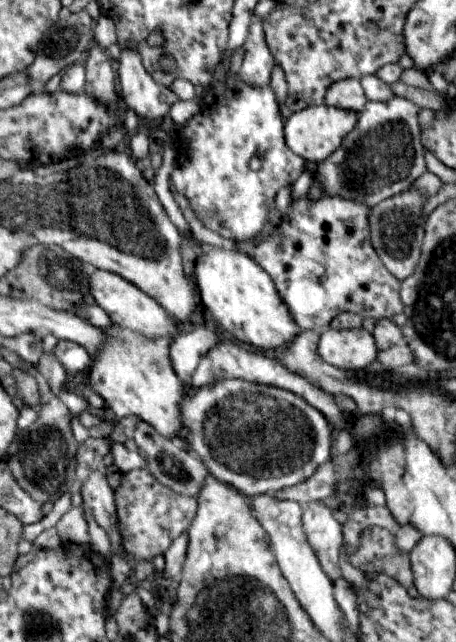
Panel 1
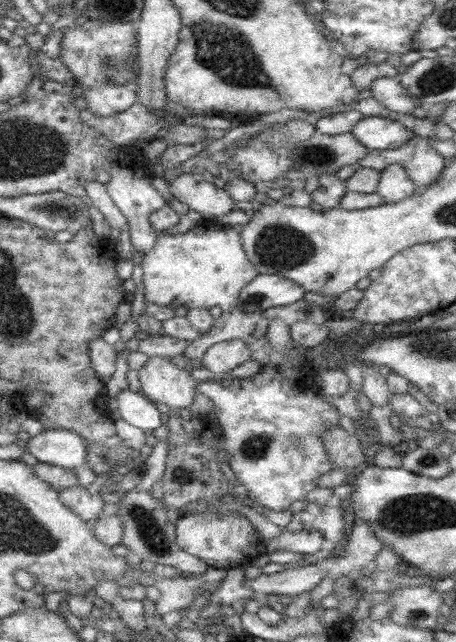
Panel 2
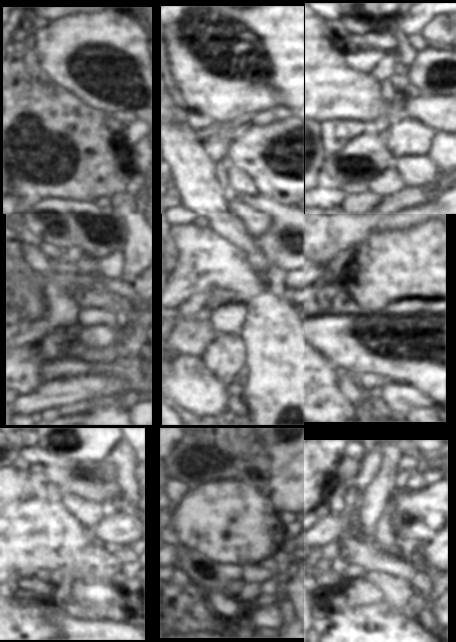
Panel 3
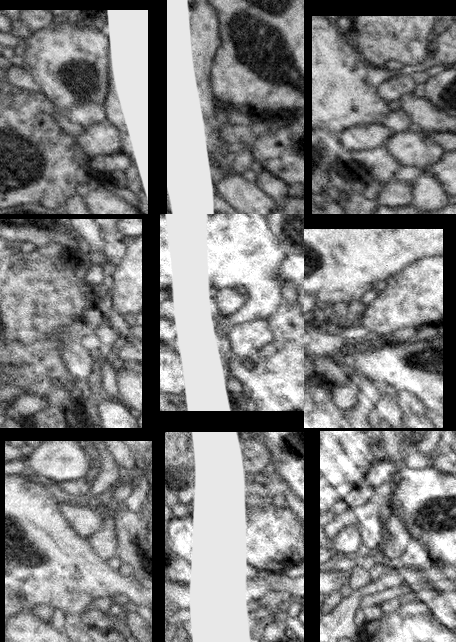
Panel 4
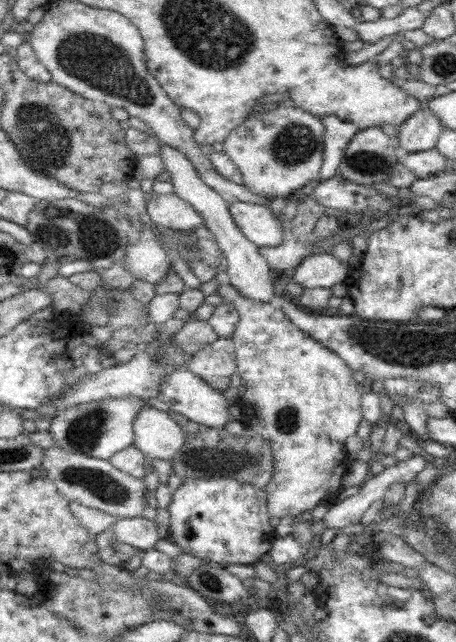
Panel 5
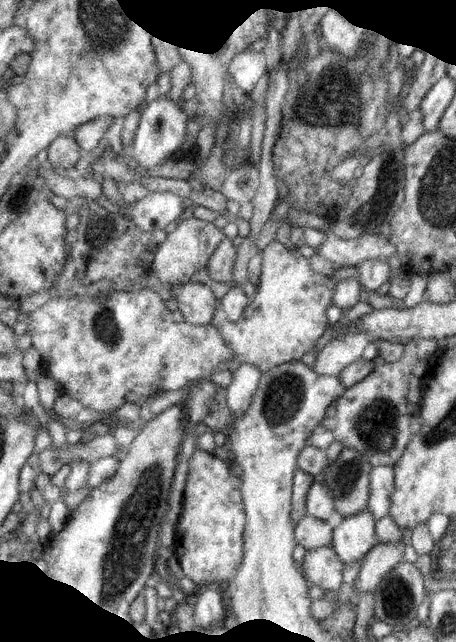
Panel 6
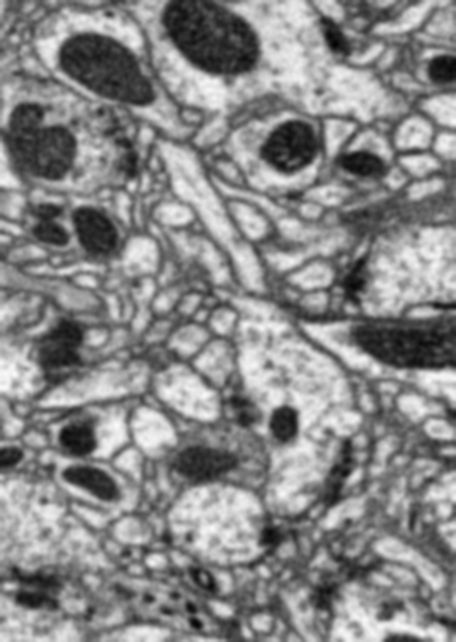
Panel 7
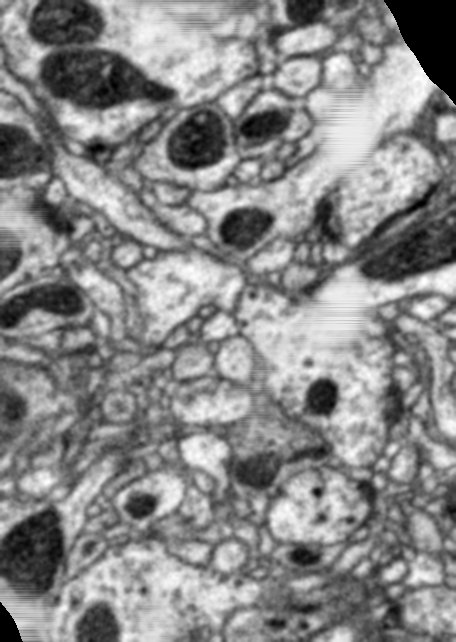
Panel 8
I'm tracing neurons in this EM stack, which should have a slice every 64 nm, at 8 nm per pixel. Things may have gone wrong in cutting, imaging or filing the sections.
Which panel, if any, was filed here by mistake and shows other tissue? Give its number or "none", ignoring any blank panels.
1

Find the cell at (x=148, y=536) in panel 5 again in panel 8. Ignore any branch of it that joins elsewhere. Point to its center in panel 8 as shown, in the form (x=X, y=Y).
(x=229, y=557)

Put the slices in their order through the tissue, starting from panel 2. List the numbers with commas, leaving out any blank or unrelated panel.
2, 4, 6, 8, 3, 7, 5

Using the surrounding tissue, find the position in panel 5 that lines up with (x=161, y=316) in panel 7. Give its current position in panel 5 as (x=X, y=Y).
(x=161, y=316)

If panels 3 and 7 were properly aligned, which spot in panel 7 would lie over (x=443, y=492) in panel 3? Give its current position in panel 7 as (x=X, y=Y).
(x=452, y=481)

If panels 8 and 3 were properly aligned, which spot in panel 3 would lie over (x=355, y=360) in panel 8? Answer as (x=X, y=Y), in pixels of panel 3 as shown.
(x=313, y=407)

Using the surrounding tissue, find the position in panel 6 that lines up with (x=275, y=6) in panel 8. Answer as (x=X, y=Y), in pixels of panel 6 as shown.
(x=417, y=577)

